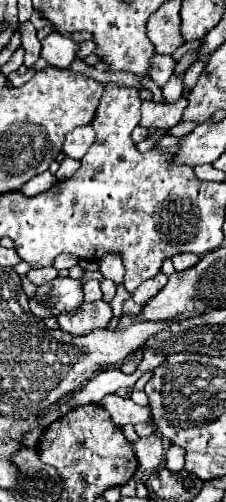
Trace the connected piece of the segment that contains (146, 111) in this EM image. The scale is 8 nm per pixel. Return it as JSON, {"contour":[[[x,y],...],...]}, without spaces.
{"contour":[[[180,98],[176,104],[156,104],[156,102],[144,102],[142,104],[142,120],[140,126],[148,130],[170,130],[180,122],[182,110],[186,108],[188,100]]]}

